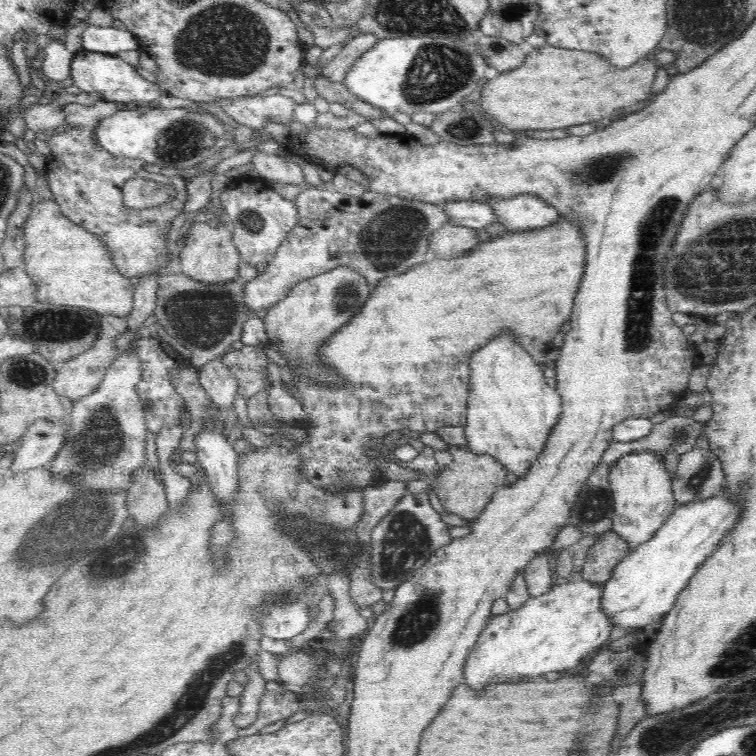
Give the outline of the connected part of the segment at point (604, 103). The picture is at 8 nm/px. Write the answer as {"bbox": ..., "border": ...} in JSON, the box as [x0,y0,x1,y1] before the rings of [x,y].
{"bbox":[478,45,659,135],"border":[[[552,45],[528,49],[525,61],[514,70],[488,79],[478,104],[482,111],[506,131],[523,135],[528,129],[565,129],[612,116],[618,109],[632,107],[650,98],[650,88],[659,67],[642,58],[630,68],[614,68],[596,52],[564,50]]]}

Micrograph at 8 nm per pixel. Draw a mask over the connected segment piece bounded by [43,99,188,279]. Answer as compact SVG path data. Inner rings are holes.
M98 99L94 106L82 106L82 104L66 104L62 107L65 113L64 130L54 132L43 136L51 150L51 159L45 160L44 169L47 174L47 182L50 190L53 192L53 199L59 205L61 213L74 224L90 231L90 234L99 236L99 239L109 250L110 258L116 270L124 276L130 278L135 276L139 278L144 274L160 272L166 270L170 262L170 252L168 251L167 236L174 218L184 212L184 204L188 202L186 193L186 179L182 175L166 176L154 175L144 169L146 161L128 157L114 157L112 153L106 151L94 137L94 130L101 120L117 112L114 102L107 102L104 99ZM128 179L150 179L156 183L172 185L176 194L170 196L168 202L146 209L131 209L124 206L122 185Z

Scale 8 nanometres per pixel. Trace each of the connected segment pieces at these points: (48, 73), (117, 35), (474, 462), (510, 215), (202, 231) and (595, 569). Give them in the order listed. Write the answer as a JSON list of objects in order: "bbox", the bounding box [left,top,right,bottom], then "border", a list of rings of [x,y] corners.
[{"bbox":[39,31,74,82],"border":[[[52,31],[48,32],[48,35],[51,38],[51,42],[42,49],[45,57],[42,60],[39,73],[48,78],[48,80],[60,82],[65,78],[71,77],[71,60],[74,54],[66,49],[62,41],[56,41]]]},{"bbox":[81,24,139,55],"border":[[[89,24],[81,34],[83,48],[92,52],[115,55],[122,50],[139,49],[139,40],[128,30]]]},{"bbox":[425,445,508,523],"border":[[[450,445],[447,451],[452,455],[453,461],[441,467],[435,476],[425,478],[430,484],[428,492],[434,492],[450,514],[456,514],[469,523],[471,519],[480,516],[495,492],[504,487],[508,470],[493,456],[474,454],[466,447]]]},{"bbox":[483,193,559,231],"border":[[[520,193],[505,199],[490,197],[483,203],[493,208],[497,222],[508,231],[545,227],[559,219],[558,211],[534,193]]]},{"bbox":[180,215,241,284],"border":[[[208,215],[205,216],[204,218],[202,218],[200,221],[193,223],[192,226],[189,228],[188,232],[187,232],[187,237],[185,239],[185,246],[183,246],[180,250],[180,264],[182,267],[182,273],[184,273],[186,276],[188,276],[188,278],[193,278],[194,280],[198,280],[200,282],[205,282],[206,284],[216,284],[216,282],[230,282],[230,280],[235,280],[239,277],[239,264],[241,263],[241,258],[239,256],[239,252],[238,249],[236,248],[236,246],[234,246],[234,244],[232,244],[233,242],[233,231],[230,231],[230,229],[228,229],[225,225],[221,224],[215,228],[210,227],[207,223],[206,223],[206,217],[210,217],[212,215]]]},{"bbox":[582,531,631,584],"border":[[[610,531],[587,550],[582,565],[582,580],[604,584],[611,579],[614,567],[629,553],[631,546],[617,533]]]}]

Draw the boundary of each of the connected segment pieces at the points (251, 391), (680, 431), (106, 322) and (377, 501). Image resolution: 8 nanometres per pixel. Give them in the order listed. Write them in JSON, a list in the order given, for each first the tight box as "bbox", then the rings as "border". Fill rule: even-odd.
[{"bbox":[220,345,270,399],"border":[[[244,345],[239,350],[232,348],[225,352],[220,359],[238,379],[236,393],[248,399],[257,392],[270,390],[267,358],[259,346]]]},{"bbox":[600,409,705,465],"border":[[[676,409],[674,414],[656,423],[652,432],[645,438],[632,442],[613,441],[602,454],[600,463],[612,465],[620,456],[626,456],[634,451],[644,451],[658,456],[668,453],[681,454],[694,449],[696,440],[705,436],[705,423],[694,420],[690,415],[685,416]]]},{"bbox":[53,315,127,401],"border":[[[102,315],[100,318],[100,336],[98,336],[96,343],[93,344],[93,348],[86,353],[78,353],[76,356],[68,359],[68,362],[64,362],[58,367],[53,382],[56,393],[73,401],[92,394],[100,386],[104,376],[106,376],[106,369],[114,362],[116,357],[116,347],[114,345],[116,338],[125,333],[127,328],[127,318]]]},{"bbox":[354,480,406,546],"border":[[[388,480],[381,489],[362,490],[364,514],[354,524],[359,546],[371,544],[371,532],[374,527],[396,506],[397,502],[406,494],[406,481]]]}]

